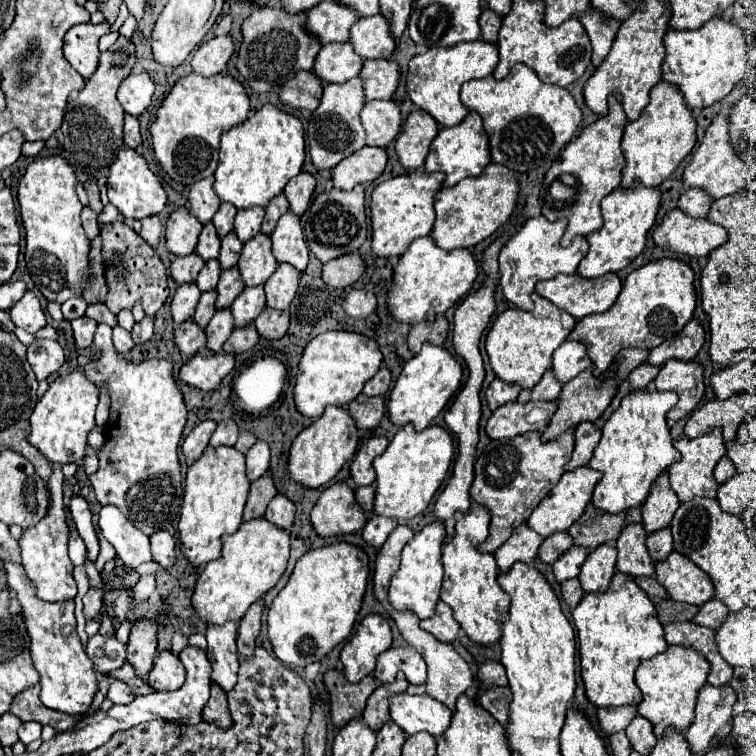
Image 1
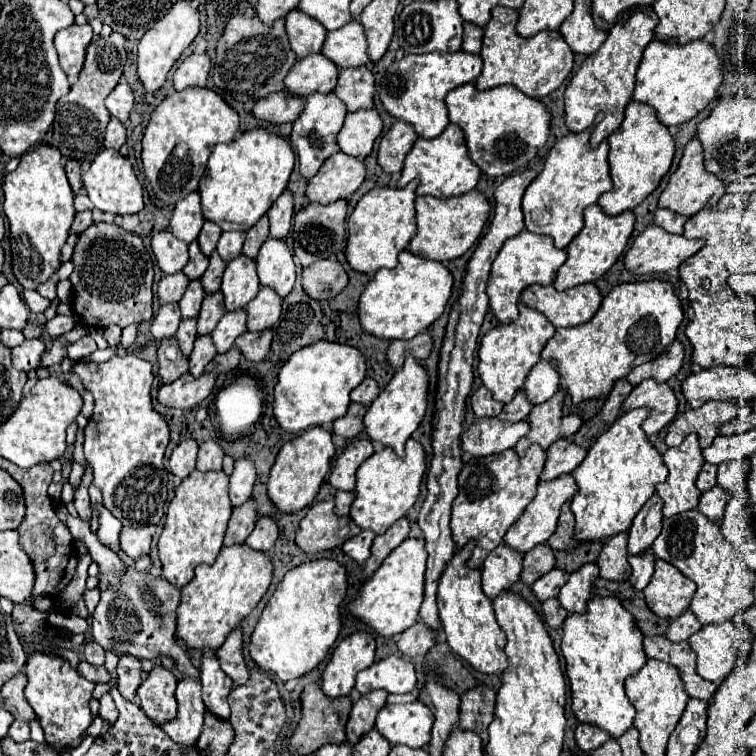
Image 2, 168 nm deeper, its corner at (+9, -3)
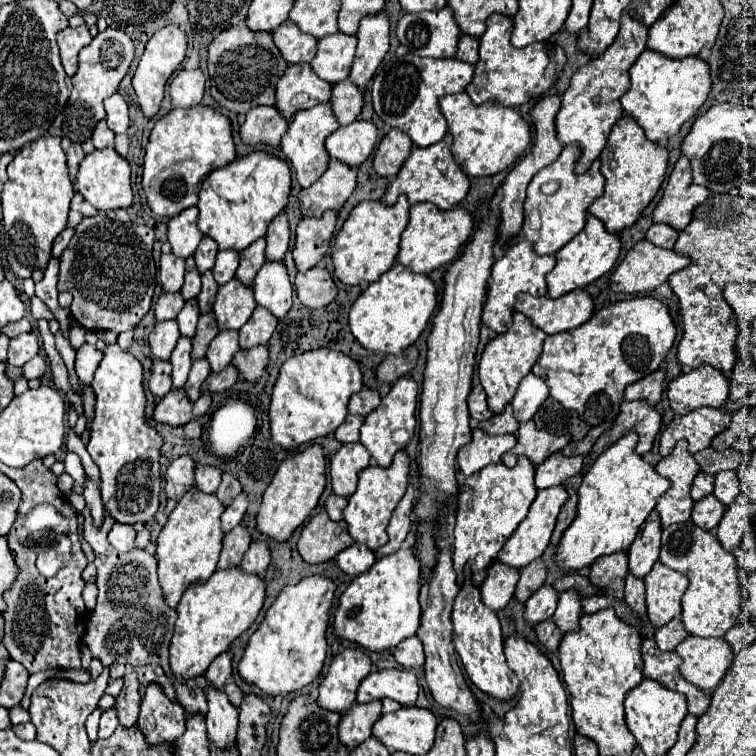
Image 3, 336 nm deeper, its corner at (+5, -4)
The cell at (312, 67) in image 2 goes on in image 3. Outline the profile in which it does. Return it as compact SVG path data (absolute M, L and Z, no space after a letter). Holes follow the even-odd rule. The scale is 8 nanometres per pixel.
M309 63L289 65L277 83L277 109L289 121L301 109L327 103L331 95L331 83L325 83Z

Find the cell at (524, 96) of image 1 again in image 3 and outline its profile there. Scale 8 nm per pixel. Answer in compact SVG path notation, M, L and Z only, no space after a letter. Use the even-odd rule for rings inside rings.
M467 93L443 95L439 99L441 113L447 119L449 133L453 135L453 155L461 169L471 177L489 177L509 169L517 159L521 159L533 143L533 127L521 117L513 107L501 103L475 105Z

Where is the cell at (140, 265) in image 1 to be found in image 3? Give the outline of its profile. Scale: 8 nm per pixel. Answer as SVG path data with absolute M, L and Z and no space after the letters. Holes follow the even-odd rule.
M105 213L95 217L85 217L77 225L77 233L71 239L69 247L61 255L59 271L59 291L71 291L71 315L73 319L89 331L129 331L133 329L151 309L153 291L157 285L155 279L155 261L153 261L153 229L141 225L123 225L121 221L111 221Z

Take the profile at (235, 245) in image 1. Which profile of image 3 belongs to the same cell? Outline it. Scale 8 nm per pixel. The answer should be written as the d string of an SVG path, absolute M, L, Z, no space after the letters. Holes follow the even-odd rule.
M205 271L205 273L201 275L201 281L203 281L203 289L201 289L197 301L199 301L201 313L207 313L207 311L211 311L211 307L213 307L213 299L215 299L219 287L217 287L217 281L213 279L213 273L211 273L211 271Z

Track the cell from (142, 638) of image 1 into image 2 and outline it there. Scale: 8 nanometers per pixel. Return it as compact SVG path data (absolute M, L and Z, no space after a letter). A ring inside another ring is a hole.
M121 656L117 664L117 688L125 700L133 700L141 684L141 662L133 656Z

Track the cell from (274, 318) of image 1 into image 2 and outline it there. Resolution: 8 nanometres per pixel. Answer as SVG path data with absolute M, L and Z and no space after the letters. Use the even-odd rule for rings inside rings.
M263 330L261 334L245 332L235 340L235 348L243 354L245 360L251 362L261 362L269 352L269 344L271 344L271 330Z

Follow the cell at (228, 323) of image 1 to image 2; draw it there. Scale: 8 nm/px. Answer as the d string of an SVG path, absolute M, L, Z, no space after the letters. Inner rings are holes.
M197 336L195 348L193 348L191 356L189 356L189 374L191 374L193 378L199 378L199 376L203 374L205 366L215 358L215 354L217 354L217 352L213 350L213 340L211 340L211 336L205 336L205 338Z

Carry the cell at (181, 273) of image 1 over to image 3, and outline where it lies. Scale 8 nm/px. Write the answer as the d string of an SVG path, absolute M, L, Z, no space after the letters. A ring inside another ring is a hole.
M163 291L157 305L155 305L155 317L157 321L165 321L165 319L175 319L177 313L183 309L185 299L181 295L181 291L177 293L167 293Z

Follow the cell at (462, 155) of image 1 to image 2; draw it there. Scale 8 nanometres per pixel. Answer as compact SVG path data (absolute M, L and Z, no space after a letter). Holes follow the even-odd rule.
M449 124L437 138L431 138L431 140L419 138L415 142L415 146L405 158L405 166L401 170L401 178L397 180L397 188L403 188L407 182L417 178L419 180L419 186L415 190L417 196L429 194L435 198L443 198L443 196L451 198L451 196L461 196L473 190L479 182L479 176L481 176L481 170L477 170L477 166L473 166L473 160L467 156L465 138L459 126Z

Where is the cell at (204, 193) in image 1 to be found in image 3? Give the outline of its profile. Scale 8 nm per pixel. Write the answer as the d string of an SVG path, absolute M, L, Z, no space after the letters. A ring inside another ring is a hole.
M187 207L169 221L169 243L177 257L189 257L195 253L203 235L197 231L197 207Z

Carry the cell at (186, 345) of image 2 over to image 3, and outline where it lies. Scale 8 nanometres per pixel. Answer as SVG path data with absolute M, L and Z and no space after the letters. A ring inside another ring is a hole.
M181 337L177 341L175 351L171 353L171 363L173 363L173 387L183 387L185 379L189 375L191 367L191 339Z

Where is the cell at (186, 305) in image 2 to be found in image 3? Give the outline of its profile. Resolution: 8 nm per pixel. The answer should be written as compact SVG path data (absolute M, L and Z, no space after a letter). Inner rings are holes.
M189 299L189 301L185 303L185 307L181 309L181 313L177 315L177 323L179 323L181 335L193 337L193 335L195 335L195 327L197 327L197 319L199 319L197 299Z

